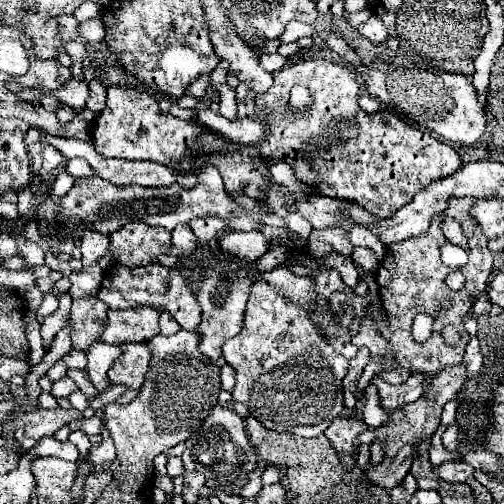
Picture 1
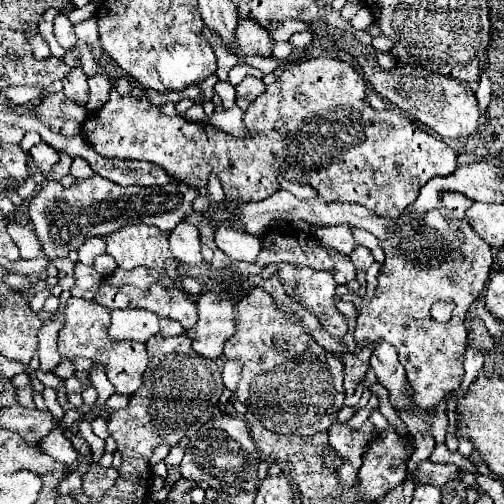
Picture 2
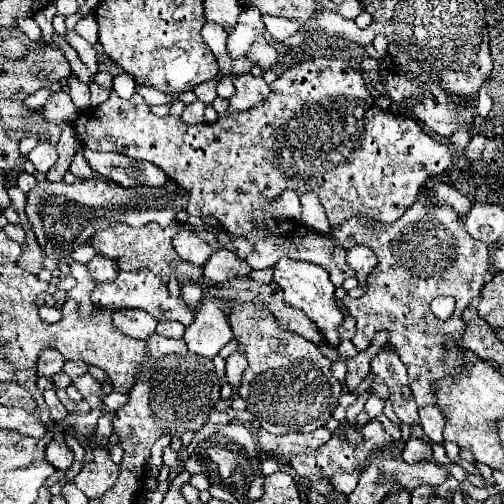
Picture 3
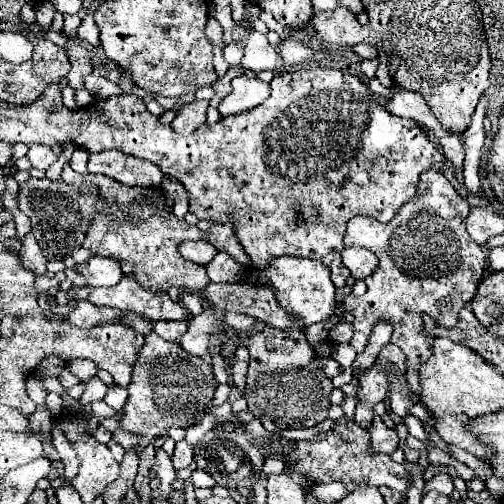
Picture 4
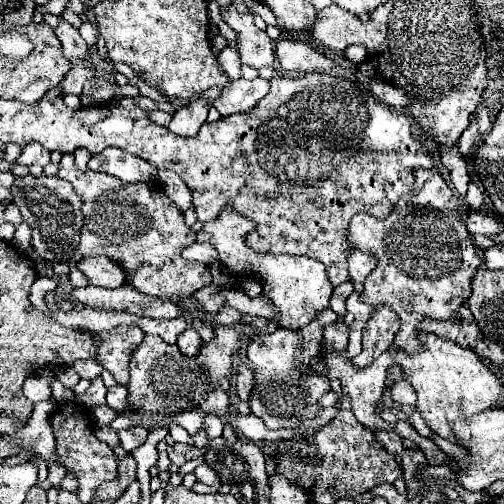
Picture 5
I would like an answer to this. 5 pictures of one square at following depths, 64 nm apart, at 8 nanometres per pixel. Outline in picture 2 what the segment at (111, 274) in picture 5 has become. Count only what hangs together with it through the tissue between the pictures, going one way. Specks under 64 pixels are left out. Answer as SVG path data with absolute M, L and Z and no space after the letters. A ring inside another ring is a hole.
M102 254L102 256L98 256L96 260L94 260L94 270L100 274L100 276L110 276L110 274L114 274L114 270L116 270L116 260L112 260L112 256L108 256L108 254Z

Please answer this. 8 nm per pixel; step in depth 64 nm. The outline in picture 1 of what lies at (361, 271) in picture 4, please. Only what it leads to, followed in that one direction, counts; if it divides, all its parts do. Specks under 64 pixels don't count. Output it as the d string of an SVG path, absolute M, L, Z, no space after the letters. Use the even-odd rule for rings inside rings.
M354 247L351 258L356 266L362 266L368 272L374 272L378 268L378 260L376 260L376 256L374 256L374 252L370 248Z

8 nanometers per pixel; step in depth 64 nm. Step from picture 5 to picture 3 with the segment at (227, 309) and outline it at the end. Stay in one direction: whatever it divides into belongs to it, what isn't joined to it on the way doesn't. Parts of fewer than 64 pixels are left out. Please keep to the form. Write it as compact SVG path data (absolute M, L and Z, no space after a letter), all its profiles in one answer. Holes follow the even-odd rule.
M264 304L236 306L228 314L234 340L244 346L248 368L238 388L248 410L260 420L270 434L314 432L324 426L332 410L338 406L336 396L342 392L340 382L330 372L330 360L324 358L316 344L296 336L290 330L278 328Z

